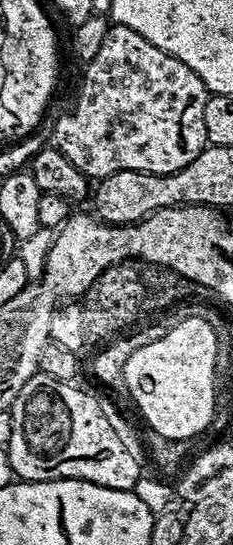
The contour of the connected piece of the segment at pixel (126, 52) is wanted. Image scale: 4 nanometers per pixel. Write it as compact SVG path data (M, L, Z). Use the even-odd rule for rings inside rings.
M111 25L105 33L97 55L86 64L83 88L80 89L79 104L75 116L67 124L55 127L54 146L81 169L88 180L100 181L117 174L118 171L135 170L145 174L167 175L185 169L205 147L208 146L205 133L205 105L209 98L207 87L177 57L157 49L141 33L128 27Z

